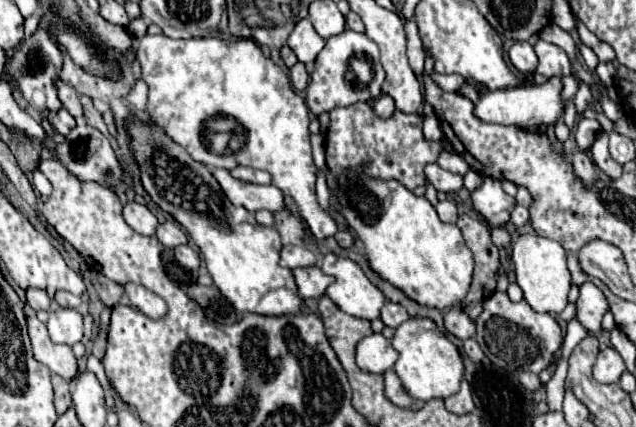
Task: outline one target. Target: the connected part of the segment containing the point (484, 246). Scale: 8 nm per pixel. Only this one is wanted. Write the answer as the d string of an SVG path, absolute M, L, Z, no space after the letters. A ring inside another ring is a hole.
M461 215L457 221L457 227L463 233L463 239L467 247L473 253L475 261L475 271L473 271L473 281L469 287L469 293L465 297L465 305L473 301L485 301L495 293L497 285L497 273L501 269L501 259L499 259L499 249L491 241L491 229L485 221Z

